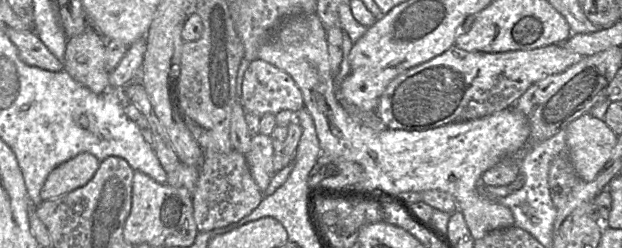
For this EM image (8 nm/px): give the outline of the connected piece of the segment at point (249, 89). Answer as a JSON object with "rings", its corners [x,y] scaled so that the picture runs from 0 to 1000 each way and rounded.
{"rings":[[[418,238],[405,246],[392,294],[389,331],[387,415],[394,452],[404,452],[416,468],[426,460],[447,460],[455,444],[479,456],[489,431],[486,371],[458,286]]]}

